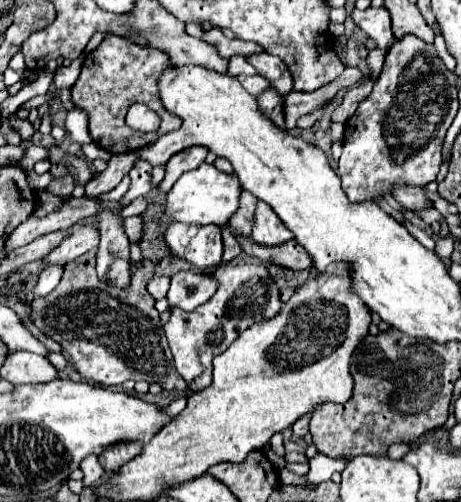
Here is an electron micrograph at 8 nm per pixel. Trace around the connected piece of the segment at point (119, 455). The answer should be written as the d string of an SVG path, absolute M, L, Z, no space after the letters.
M119 442L119 446L109 446L107 450L103 450L103 454L99 454L99 462L105 472L115 472L123 464L133 460L141 452L141 448L143 446L139 446L139 442Z

